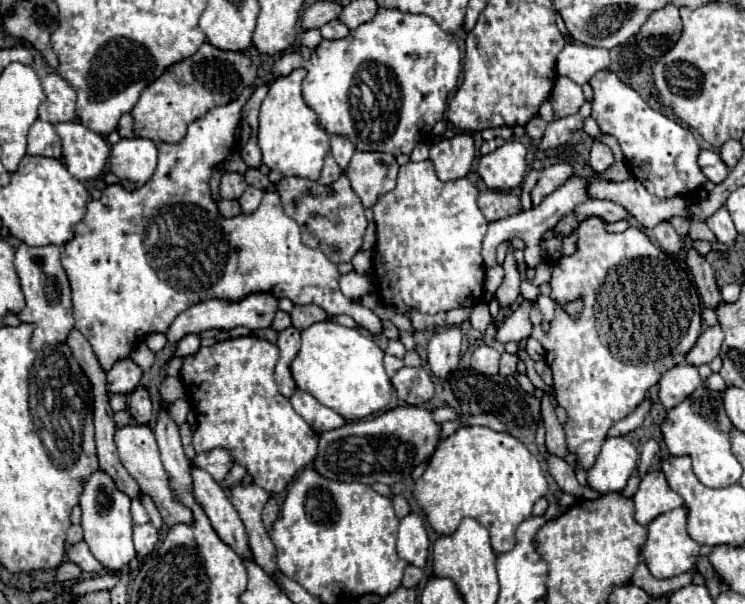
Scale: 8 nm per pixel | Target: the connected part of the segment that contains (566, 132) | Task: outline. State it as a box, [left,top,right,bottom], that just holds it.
[541,101,591,149]

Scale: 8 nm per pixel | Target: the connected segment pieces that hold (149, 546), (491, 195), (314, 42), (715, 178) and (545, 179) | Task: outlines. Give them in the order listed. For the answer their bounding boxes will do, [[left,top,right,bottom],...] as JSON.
[[133,523,159,557],[479,191,521,221],[301,29,323,49],[699,151,729,183],[531,165,575,207]]

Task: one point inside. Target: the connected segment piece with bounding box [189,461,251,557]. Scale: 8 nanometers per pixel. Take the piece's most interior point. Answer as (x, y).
(207, 491)

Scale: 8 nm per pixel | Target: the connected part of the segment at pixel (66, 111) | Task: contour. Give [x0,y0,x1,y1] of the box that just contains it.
[39,73,75,125]

